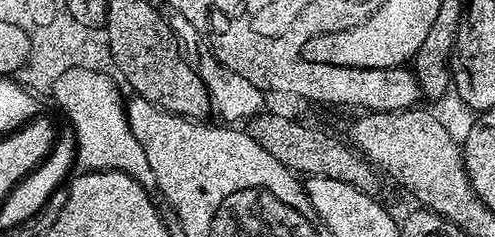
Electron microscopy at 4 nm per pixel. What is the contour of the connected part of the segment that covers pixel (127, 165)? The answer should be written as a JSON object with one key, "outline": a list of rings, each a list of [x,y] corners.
{"outline":[[[71,68],[55,78],[50,86],[55,101],[68,115],[69,124],[76,136],[75,162],[84,171],[121,170],[147,190],[156,186],[146,153],[130,131],[125,102],[108,77],[101,70]]]}

